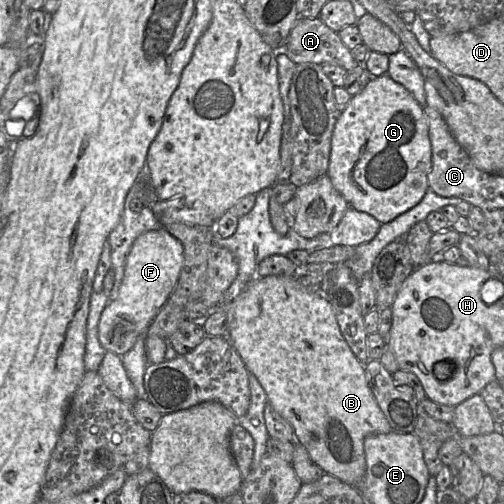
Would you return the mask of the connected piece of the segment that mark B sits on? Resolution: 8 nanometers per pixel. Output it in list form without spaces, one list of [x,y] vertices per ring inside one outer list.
[[[298,276],[255,277],[239,290],[232,290],[232,322],[227,337],[243,360],[250,373],[256,376],[266,392],[268,402],[293,427],[296,441],[301,443],[308,451],[311,459],[320,466],[325,473],[336,476],[351,486],[360,488],[360,483],[366,473],[366,459],[363,447],[364,439],[371,434],[387,434],[392,432],[391,426],[380,409],[371,391],[366,375],[365,366],[359,362],[348,343],[344,339],[338,325],[333,306],[326,295],[308,292],[298,281]]]

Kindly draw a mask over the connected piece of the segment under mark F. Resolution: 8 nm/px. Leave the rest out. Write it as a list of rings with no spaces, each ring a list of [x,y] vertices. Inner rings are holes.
[[[163,227],[139,235],[126,258],[124,277],[116,299],[109,301],[98,323],[98,339],[106,351],[128,352],[139,336],[145,336],[159,310],[172,294],[183,265],[181,242]]]

